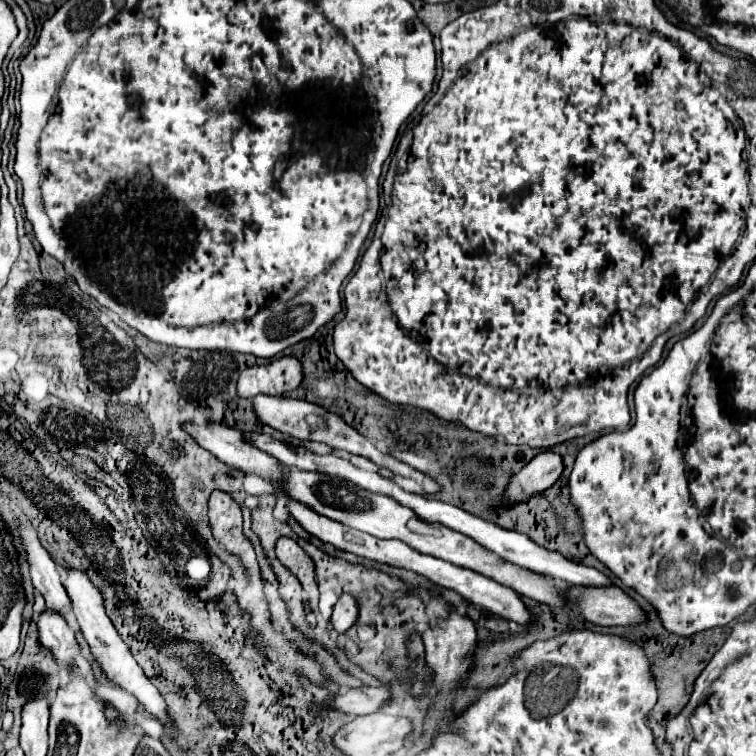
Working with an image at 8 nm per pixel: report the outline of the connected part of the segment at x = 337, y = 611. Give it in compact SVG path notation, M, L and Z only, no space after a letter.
M349 592L341 594L339 600L337 600L337 604L335 604L335 608L333 608L333 616L331 616L333 628L339 634L347 632L355 624L357 618L359 618L359 602Z

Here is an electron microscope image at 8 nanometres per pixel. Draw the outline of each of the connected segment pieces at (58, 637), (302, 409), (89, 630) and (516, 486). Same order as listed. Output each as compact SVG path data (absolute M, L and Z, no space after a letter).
M43 610L37 618L39 640L43 646L53 650L53 656L57 661L65 663L67 669L75 662L75 656L80 654L73 630L69 630L67 622L59 615L59 612Z
M259 394L255 400L255 412L257 412L257 418L283 432L283 434L291 434L293 438L297 440L315 440L315 442L323 442L327 446L333 446L337 450L345 450L345 452L351 452L351 454L359 454L359 456L367 456L371 458L377 466L385 466L387 470L395 472L395 474L405 474L405 478L413 478L413 480L431 480L427 474L423 472L417 472L415 468L411 468L409 464L405 462L399 462L397 458L393 458L391 454L383 454L379 452L365 436L361 436L355 428L351 428L347 422L343 422L341 416L325 410L323 406L319 404L313 404L313 402L305 402L305 400L295 400L295 398L283 398L283 396L267 396L267 394Z
M65 566L65 568L61 568L61 576L63 576L65 590L67 590L69 598L71 598L73 614L75 614L75 618L77 618L77 622L79 622L79 628L81 628L85 640L89 642L91 652L95 654L97 662L99 662L101 668L105 670L105 674L107 674L113 682L117 682L123 690L131 692L131 694L141 702L141 706L143 706L147 712L157 714L157 716L165 722L167 732L169 732L171 736L177 736L177 732L175 732L175 730L171 728L171 724L169 724L167 710L165 710L165 700L161 698L161 694L157 692L157 688L147 680L147 676L143 674L143 670L139 668L139 664L137 664L135 658L131 656L127 644L119 638L115 626L113 626L111 620L107 618L107 614L105 614L105 606L103 606L103 596L101 596L101 592L99 592L99 588L89 580L89 576L87 576L85 572L79 574L77 568L73 568L73 566Z
M553 450L539 452L519 474L513 476L507 488L507 500L519 502L531 494L551 488L563 472L563 458Z

